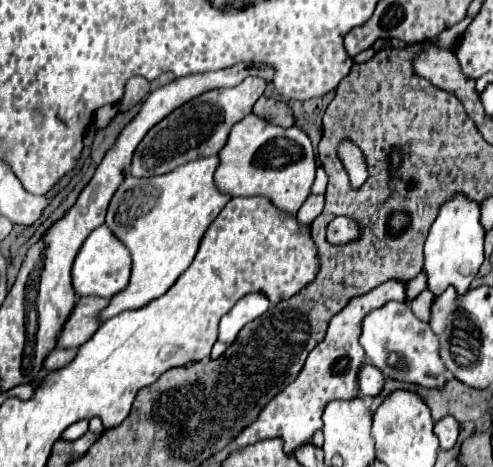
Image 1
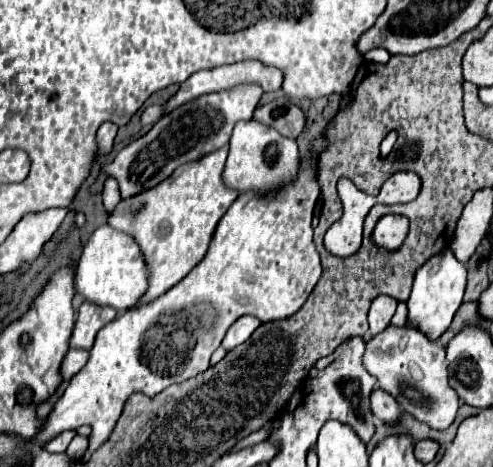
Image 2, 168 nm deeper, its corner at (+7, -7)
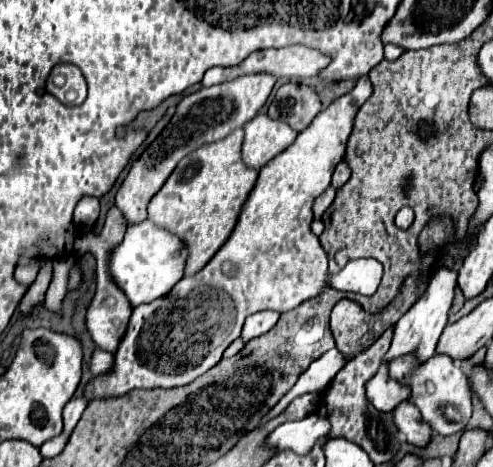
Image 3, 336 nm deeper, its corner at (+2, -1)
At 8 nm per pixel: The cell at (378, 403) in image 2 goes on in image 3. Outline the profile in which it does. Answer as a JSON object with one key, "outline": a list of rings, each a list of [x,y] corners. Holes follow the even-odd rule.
{"outline":[[[410,401],[400,403],[394,409],[394,423],[410,445],[426,447],[432,439],[432,429],[428,431],[426,421],[422,421],[422,415],[418,413],[418,409]]]}

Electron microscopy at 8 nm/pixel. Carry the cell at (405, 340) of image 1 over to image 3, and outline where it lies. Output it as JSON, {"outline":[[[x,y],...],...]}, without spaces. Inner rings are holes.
{"outline":[[[410,355],[398,357],[390,363],[390,377],[412,387],[410,401],[420,409],[424,421],[430,423],[436,433],[448,437],[466,429],[472,415],[472,393],[466,375],[448,355],[434,355],[422,365]]]}

